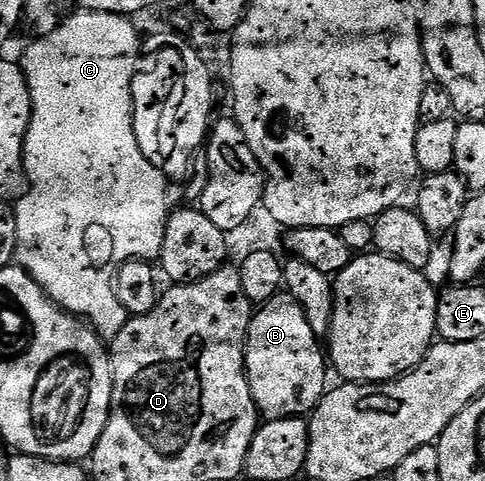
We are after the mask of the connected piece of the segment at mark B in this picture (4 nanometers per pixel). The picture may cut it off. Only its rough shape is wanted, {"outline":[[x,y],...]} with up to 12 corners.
{"outline":[[289,294],[251,315],[246,377],[263,421],[313,413],[328,360]]}

